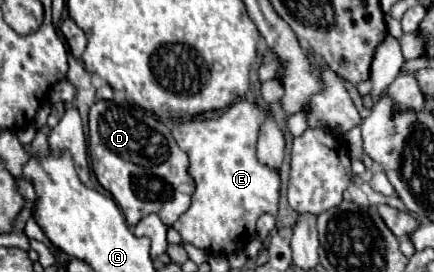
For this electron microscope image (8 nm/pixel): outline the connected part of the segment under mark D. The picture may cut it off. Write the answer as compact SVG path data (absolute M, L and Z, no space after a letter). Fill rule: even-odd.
M97 100L89 110L89 156L97 182L111 192L129 226L145 214L159 214L171 226L189 206L195 182L189 174L189 158L177 146L171 130L151 112L129 102ZM159 134L159 140L153 138Z

